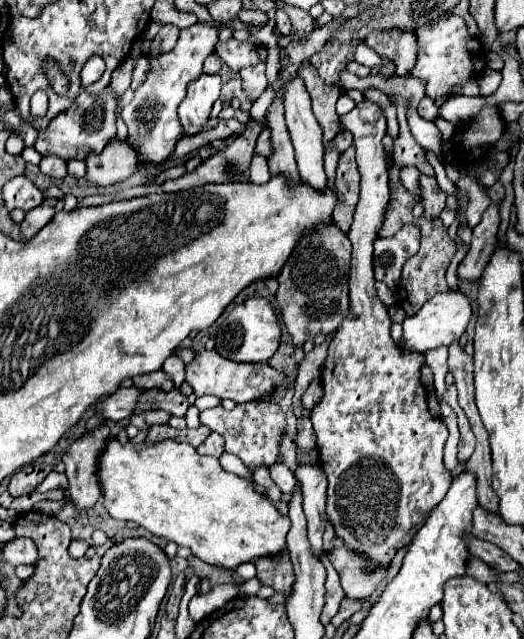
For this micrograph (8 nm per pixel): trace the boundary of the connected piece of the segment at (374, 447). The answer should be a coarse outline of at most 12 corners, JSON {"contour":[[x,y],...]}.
{"contour":[[383,108],[341,116],[361,198],[349,314],[313,408],[335,536],[387,568],[453,476],[421,354],[389,334],[373,242]]}

